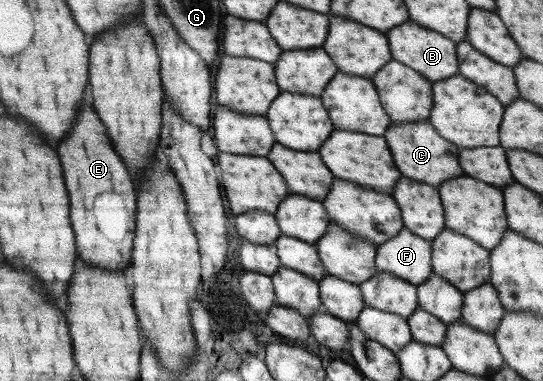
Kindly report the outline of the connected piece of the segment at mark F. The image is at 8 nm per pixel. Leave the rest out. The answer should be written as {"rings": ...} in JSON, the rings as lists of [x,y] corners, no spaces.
{"rings":[[[403,228],[394,238],[376,247],[373,263],[377,272],[393,274],[416,287],[432,274],[431,241]]]}

